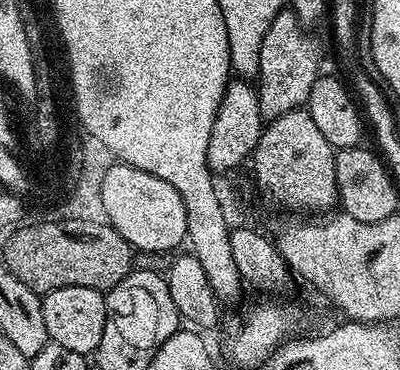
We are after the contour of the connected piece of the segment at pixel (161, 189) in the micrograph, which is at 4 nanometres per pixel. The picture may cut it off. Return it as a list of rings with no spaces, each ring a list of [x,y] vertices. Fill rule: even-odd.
[[[115,161],[104,173],[103,201],[110,226],[128,241],[135,252],[170,251],[187,238],[186,206],[182,194],[168,181]]]

